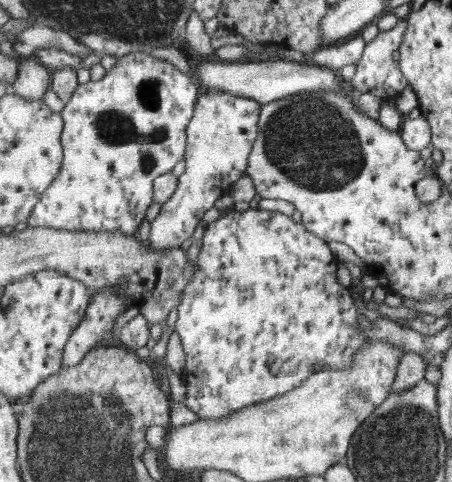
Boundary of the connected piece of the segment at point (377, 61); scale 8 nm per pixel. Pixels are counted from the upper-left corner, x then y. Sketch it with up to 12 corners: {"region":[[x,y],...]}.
{"region":[[407,23],[366,44],[351,84],[385,100],[407,86],[395,52]]}

